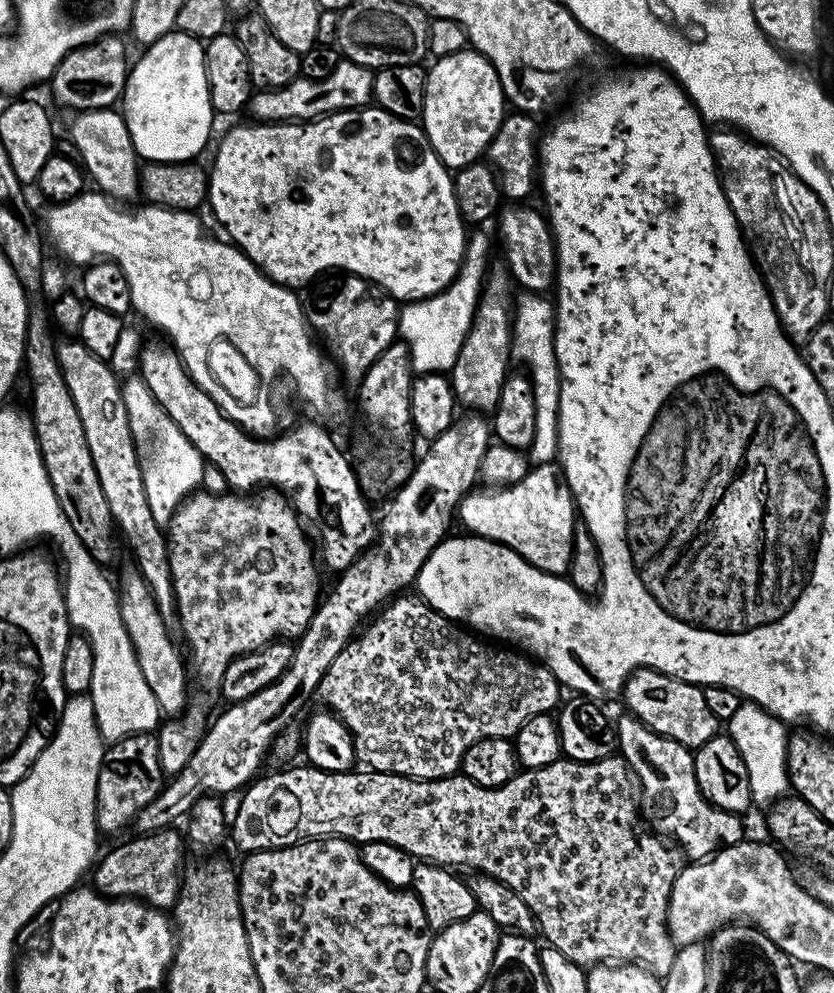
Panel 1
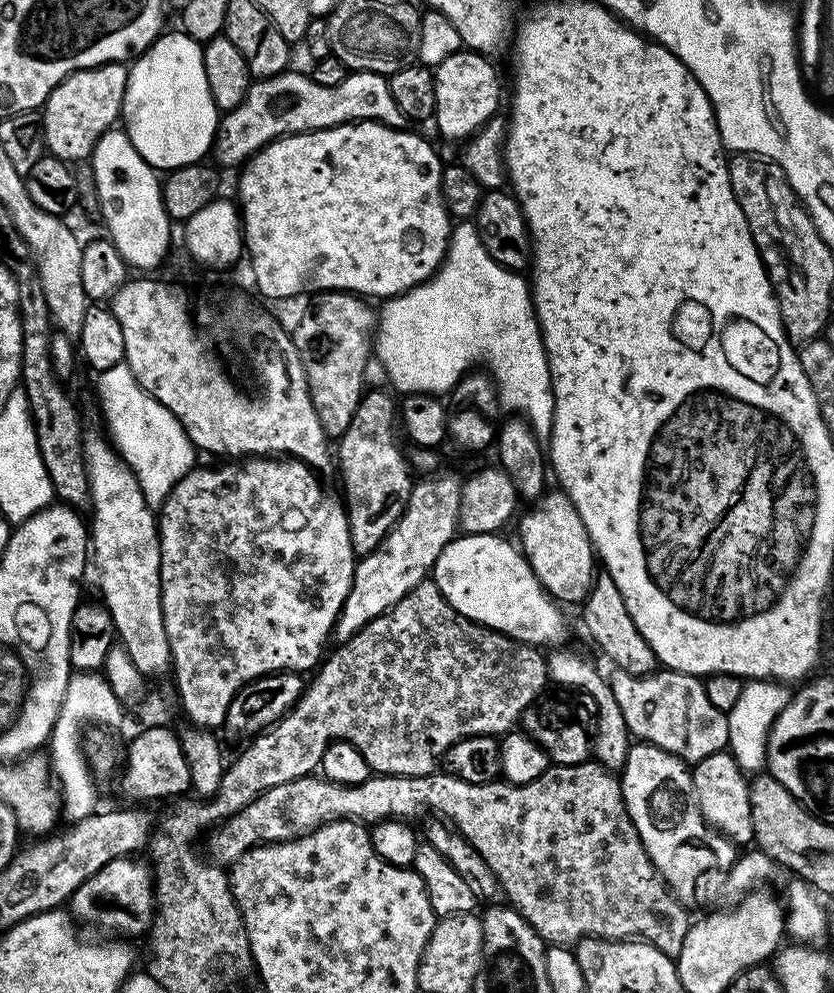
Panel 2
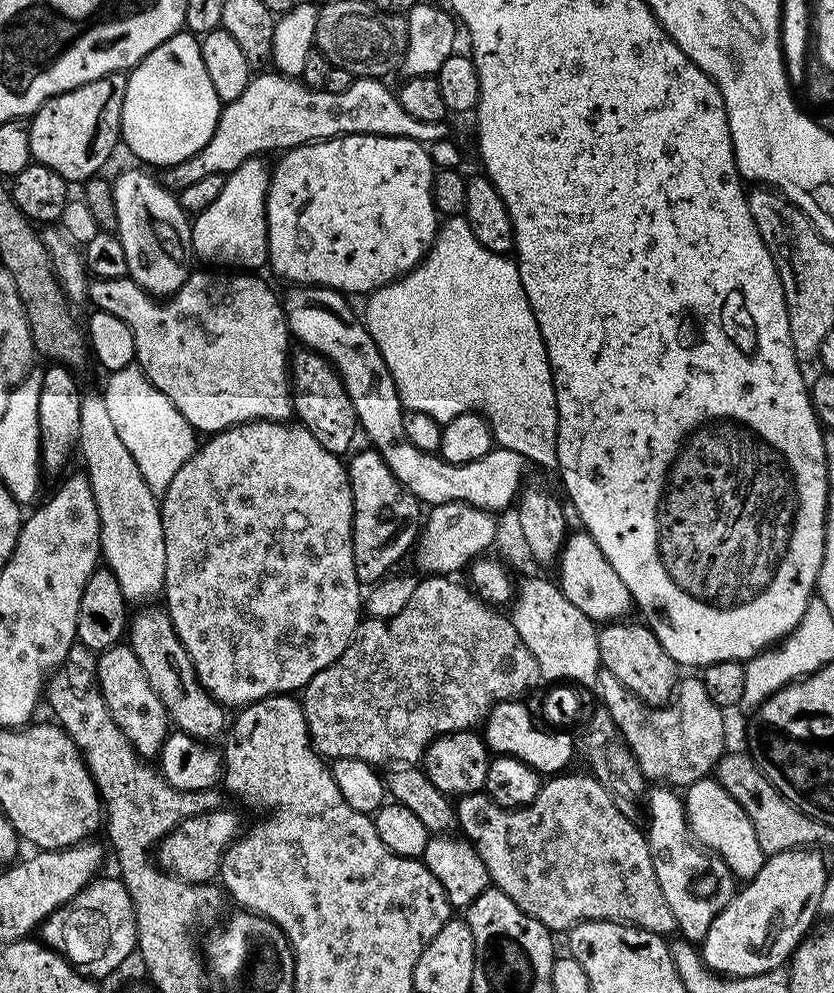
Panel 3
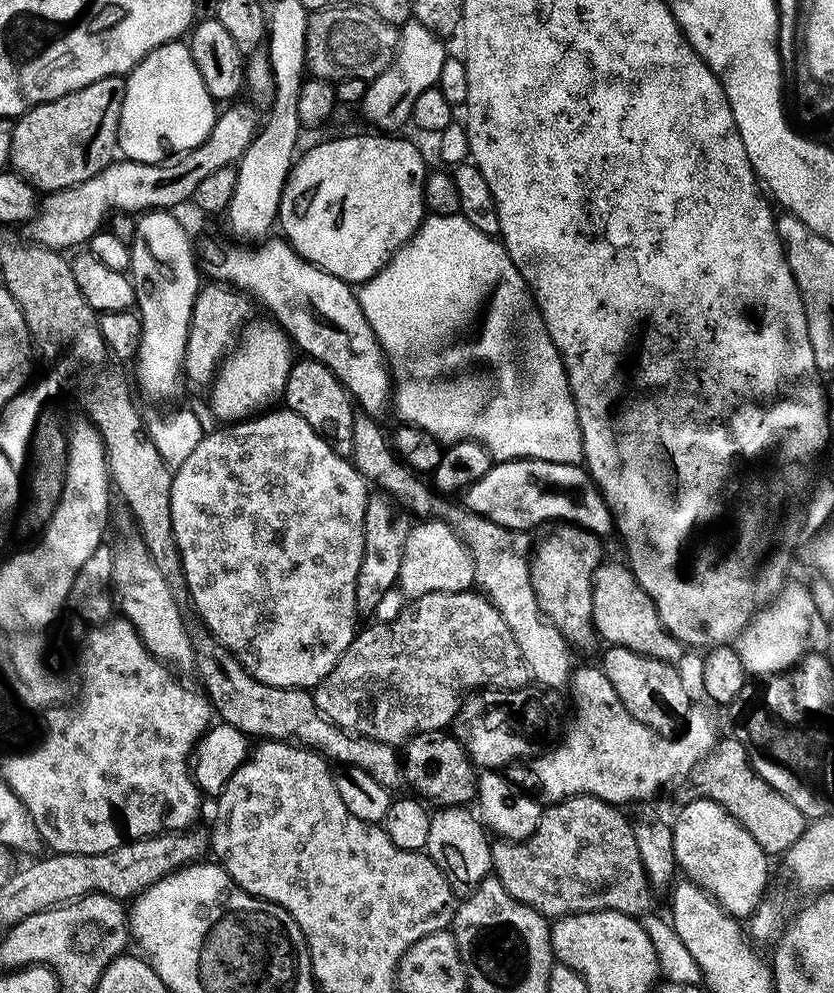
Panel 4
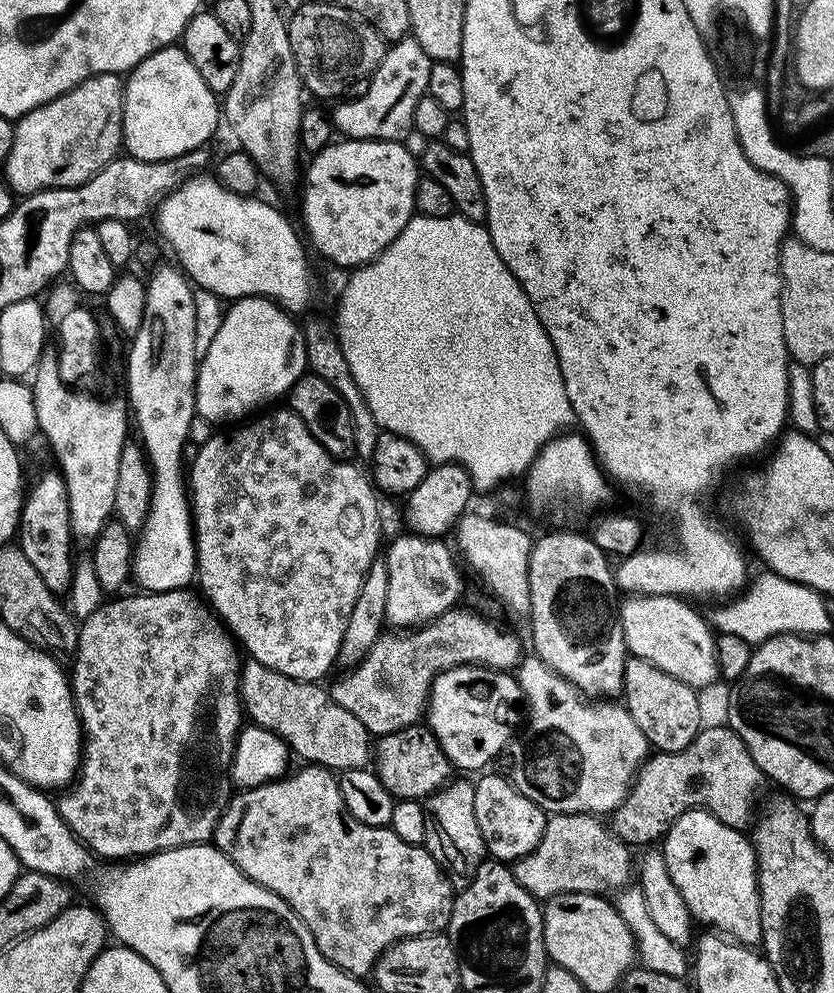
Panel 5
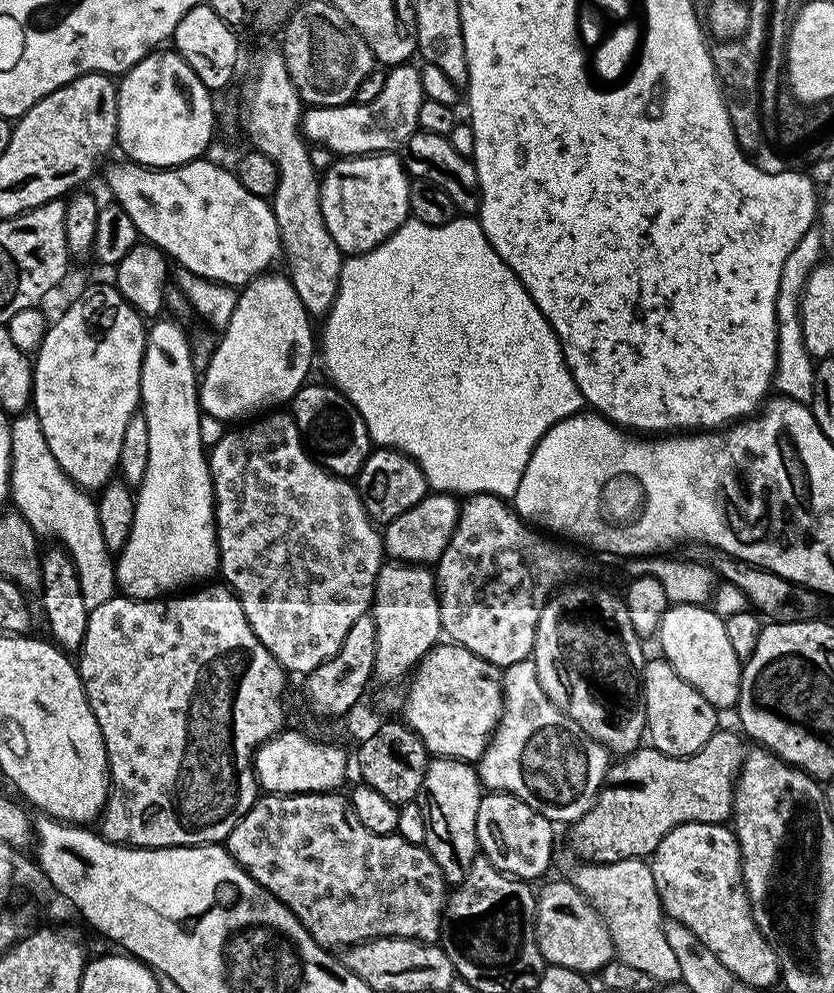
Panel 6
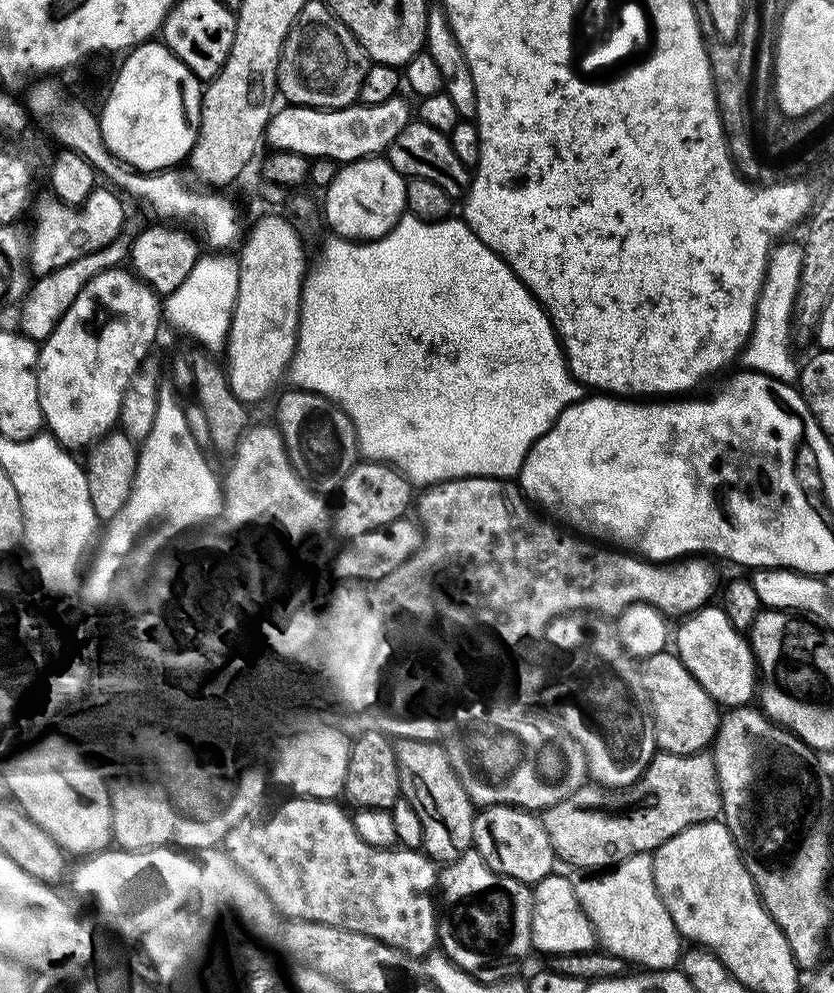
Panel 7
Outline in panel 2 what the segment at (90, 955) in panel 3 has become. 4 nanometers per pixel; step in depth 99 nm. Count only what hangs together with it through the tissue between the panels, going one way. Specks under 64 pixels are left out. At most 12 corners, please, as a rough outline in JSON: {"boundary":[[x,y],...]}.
{"boundary":[[115,860],[70,901],[112,938],[149,931],[156,915],[152,869]]}

